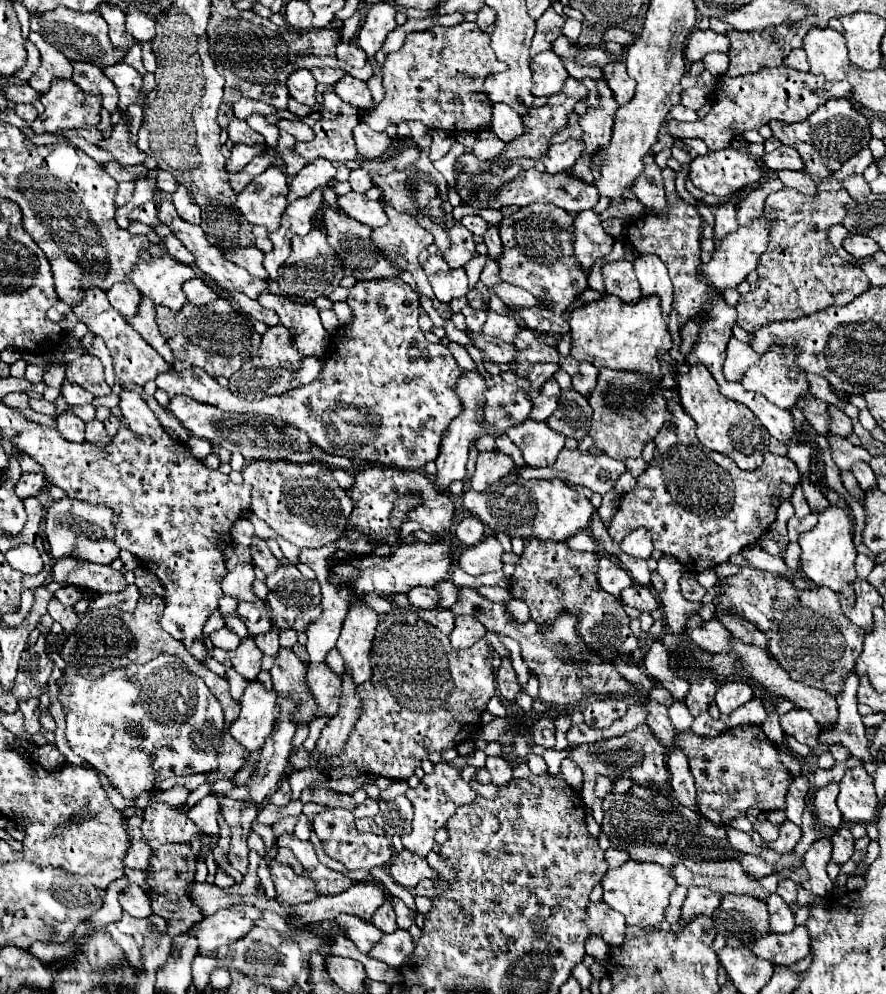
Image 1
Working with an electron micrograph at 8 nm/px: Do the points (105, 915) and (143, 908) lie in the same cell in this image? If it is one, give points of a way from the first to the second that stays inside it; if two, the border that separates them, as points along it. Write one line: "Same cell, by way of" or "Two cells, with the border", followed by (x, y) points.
Two cells, with the border (123, 911), (123, 908), (120, 906), (119, 895), (127, 886), (127, 883), (129, 883)

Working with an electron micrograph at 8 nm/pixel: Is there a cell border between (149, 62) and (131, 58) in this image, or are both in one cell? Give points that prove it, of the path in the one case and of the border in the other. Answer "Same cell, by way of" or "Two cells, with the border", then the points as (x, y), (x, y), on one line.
Two cells, with the border (141, 43), (142, 62), (147, 72)

